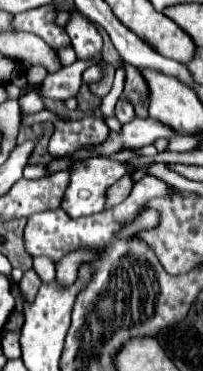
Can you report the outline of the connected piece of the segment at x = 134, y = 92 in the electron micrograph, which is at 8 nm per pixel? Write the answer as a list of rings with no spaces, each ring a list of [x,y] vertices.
[[[126,65],[126,89],[122,99],[130,101],[136,109],[136,117],[148,117],[148,103],[150,103],[150,89],[142,75],[142,71],[134,65]]]

